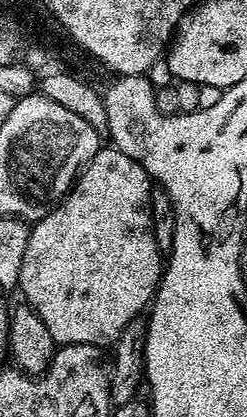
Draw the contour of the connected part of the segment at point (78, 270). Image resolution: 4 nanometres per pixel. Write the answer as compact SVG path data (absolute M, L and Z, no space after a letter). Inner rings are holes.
M104 145L96 152L96 156L84 166L76 182L73 183L72 190L63 196L47 215L31 224L30 241L26 241L26 253L22 256L22 273L20 274L18 291L19 294L24 294L23 302L27 306L33 307L38 313L38 317L42 317L46 329L50 329L50 337L54 337L54 341L58 345L107 348L107 343L108 346L115 344L116 338L122 333L122 329L126 329L126 325L130 325L130 321L134 321L151 304L156 289L160 285L162 274L162 252L154 241L154 229L152 228L153 190L153 180L148 178L146 169L142 169L142 165L138 165L138 161L126 157L126 153L122 153L114 146Z

